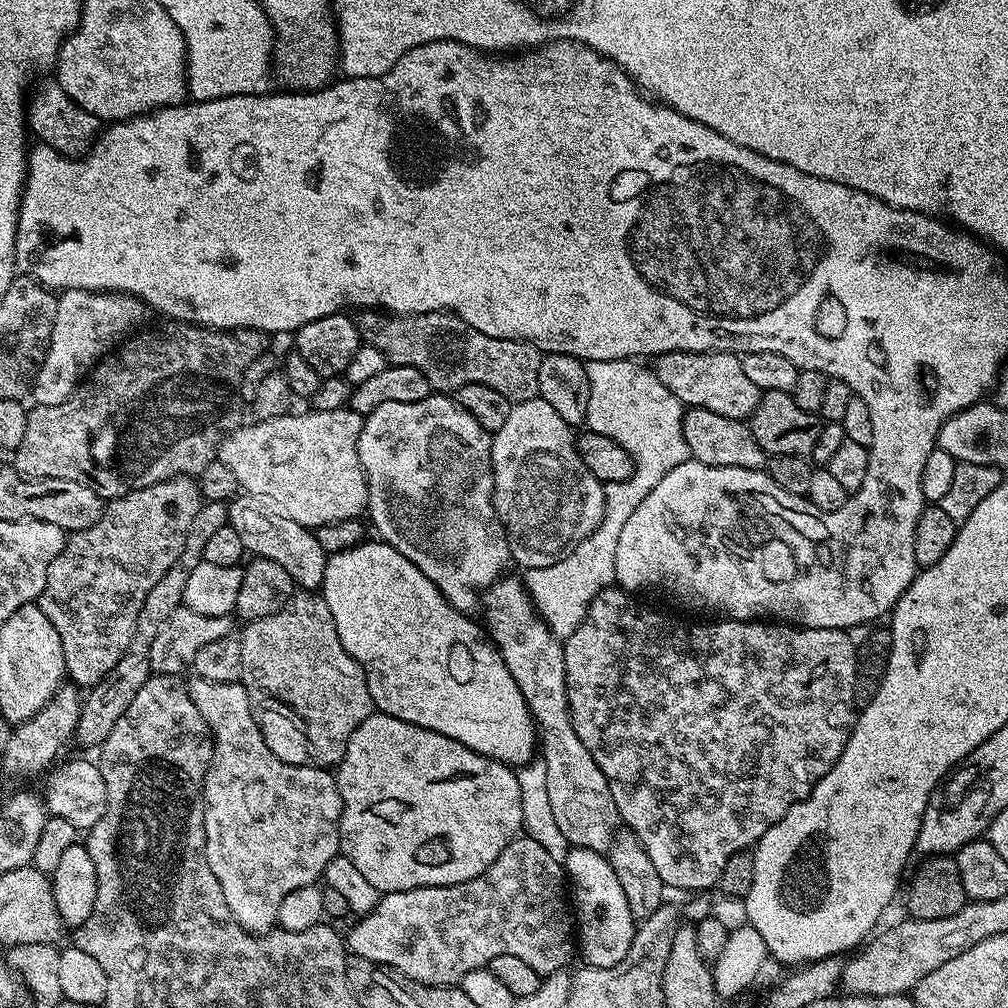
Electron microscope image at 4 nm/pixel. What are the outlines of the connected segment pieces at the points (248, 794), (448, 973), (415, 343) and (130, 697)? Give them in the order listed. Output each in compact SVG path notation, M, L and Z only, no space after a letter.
M192 678L192 681L187 681L186 687L188 689L188 693L190 694L190 698L194 702L194 706L198 706L198 714L202 714L202 718L208 724L208 731L212 733L212 738L214 741L214 755L212 757L212 762L209 765L207 770L207 774L204 776L204 786L203 786L203 800L204 800L204 829L206 830L206 842L204 843L204 853L207 858L207 865L210 866L210 870L213 871L214 876L218 878L218 882L222 886L222 892L224 893L227 905L230 906L230 910L235 919L239 922L244 929L248 932L253 933L255 935L263 935L270 932L276 925L278 909L282 904L283 898L286 898L286 894L292 893L296 889L302 889L306 885L316 884L317 881L321 879L324 875L324 871L326 870L326 866L338 853L341 851L340 846L340 811L343 810L342 806L342 798L340 797L340 791L338 790L338 786L336 785L335 775L327 768L321 768L319 766L311 766L308 764L298 766L298 765L290 765L282 762L279 758L276 757L274 753L268 748L264 741L264 737L262 736L258 724L254 722L254 716L251 713L251 700L248 697L249 689L245 688L243 683L239 684L227 684L226 682L210 682L209 680L201 680L199 678Z
M517 838L508 845L508 848L488 868L483 876L467 880L461 884L447 884L446 886L434 886L433 888L415 888L405 892L385 892L378 903L373 906L371 912L363 915L352 928L352 933L346 936L346 948L353 956L361 956L370 962L387 968L393 973L399 974L405 980L414 980L417 984L438 984L441 986L456 986L470 970L486 968L491 965L494 958L502 954L514 954L514 958L522 958L530 966L534 966L536 973L541 978L547 978L554 972L565 971L568 963L574 958L574 912L570 907L570 892L566 887L566 873L562 864L550 856L538 842L529 838Z
M364 310L355 317L355 321L364 344L374 346L374 350L378 350L388 359L389 365L414 366L414 370L420 370L437 393L452 394L462 386L481 384L490 386L490 390L498 390L498 394L502 394L510 402L534 400L540 395L538 370L542 367L542 353L539 348L524 340L490 338L490 334L474 330L465 320L446 310L419 314L389 314L384 310Z
M205 503L198 510L188 531L188 537L180 555L180 563L160 579L158 586L154 586L154 590L150 590L142 610L136 615L136 633L126 654L122 654L118 666L114 666L114 670L110 670L110 674L106 674L106 678L99 680L83 697L81 714L74 735L77 741L80 739L84 744L103 745L104 739L112 733L114 726L118 726L118 718L122 718L122 714L126 714L126 706L130 706L130 702L134 702L134 694L138 694L138 690L142 690L142 686L148 681L149 676L153 675L148 661L150 646L154 646L154 638L158 634L158 630L162 630L166 618L170 618L170 614L174 614L174 610L181 607L189 570L198 566L203 560L206 541L210 539L210 534L222 530L227 524L228 504Z

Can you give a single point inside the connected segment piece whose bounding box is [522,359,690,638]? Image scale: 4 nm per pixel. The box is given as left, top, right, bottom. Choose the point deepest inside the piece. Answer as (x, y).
(627, 404)

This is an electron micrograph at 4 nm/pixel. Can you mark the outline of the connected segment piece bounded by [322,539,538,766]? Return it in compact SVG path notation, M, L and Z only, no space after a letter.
M369 539L352 549L329 555L322 595L326 606L330 606L330 614L336 623L338 638L342 642L342 646L355 658L360 669L364 671L375 711L385 712L386 715L398 718L402 722L410 722L414 726L422 726L426 730L434 730L438 734L446 734L446 738L454 738L454 742L462 742L462 746L509 766L523 766L532 763L534 760L532 751L535 748L537 751L538 748L538 729L532 719L532 711L522 698L522 690L518 690L518 682L514 682L514 674L510 674L506 662L500 657L500 649L490 642L485 629L479 623L476 625L470 617L463 616L460 613L463 611L440 591L440 587L430 578L426 578L426 574L422 574L422 570L418 570L418 566L414 566L414 562L410 562L410 558L401 554L392 543L379 544L378 541Z

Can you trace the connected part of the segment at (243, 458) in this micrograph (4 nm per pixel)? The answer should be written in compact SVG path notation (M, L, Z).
M345 406L325 412L306 410L297 416L289 414L251 423L245 423L229 434L220 443L218 453L219 463L225 464L234 473L234 478L238 478L241 489L247 495L270 505L282 518L290 518L290 522L298 522L304 528L313 530L339 520L357 519L367 509L368 483L356 449L356 439L360 437L364 425L361 413Z

